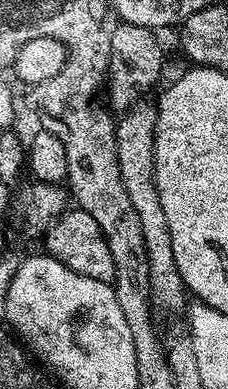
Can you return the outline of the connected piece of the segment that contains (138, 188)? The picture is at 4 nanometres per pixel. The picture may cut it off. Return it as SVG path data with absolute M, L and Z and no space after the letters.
M139 104L117 118L114 134L116 135L116 155L120 159L120 179L124 179L124 191L128 191L128 199L136 216L140 219L140 227L144 231L144 247L148 247L148 275L150 276L150 299L155 310L163 309L166 313L180 314L188 305L188 290L180 271L176 267L176 255L172 255L172 235L168 231L168 219L164 219L164 207L160 207L160 195L154 182L154 118L156 109L153 104Z

